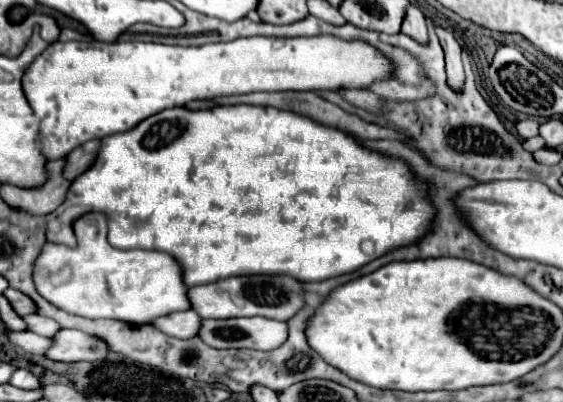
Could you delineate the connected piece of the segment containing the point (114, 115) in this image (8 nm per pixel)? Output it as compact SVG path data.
M245 37L229 43L203 47L173 47L159 43L101 43L101 41L55 41L25 71L23 91L39 117L39 143L47 159L59 159L91 139L103 139L127 131L169 107L181 107L191 99L213 99L219 95L241 95L253 91L335 91L369 89L375 81L393 77L393 63L363 39L317 37Z

